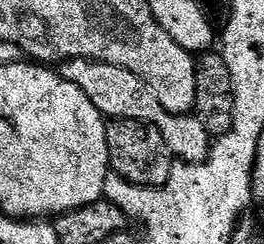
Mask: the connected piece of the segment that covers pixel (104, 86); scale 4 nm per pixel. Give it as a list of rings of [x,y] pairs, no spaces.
[[[71,58],[68,62],[62,62],[59,66],[61,77],[71,80],[95,104],[95,108],[102,116],[109,120],[118,118],[130,118],[151,124],[163,132],[163,140],[167,140],[167,146],[171,148],[174,159],[185,164],[200,164],[209,157],[211,149],[211,135],[207,128],[192,113],[172,114],[159,104],[159,96],[139,76],[127,72],[118,66],[112,66],[106,62],[92,62],[86,58]]]

